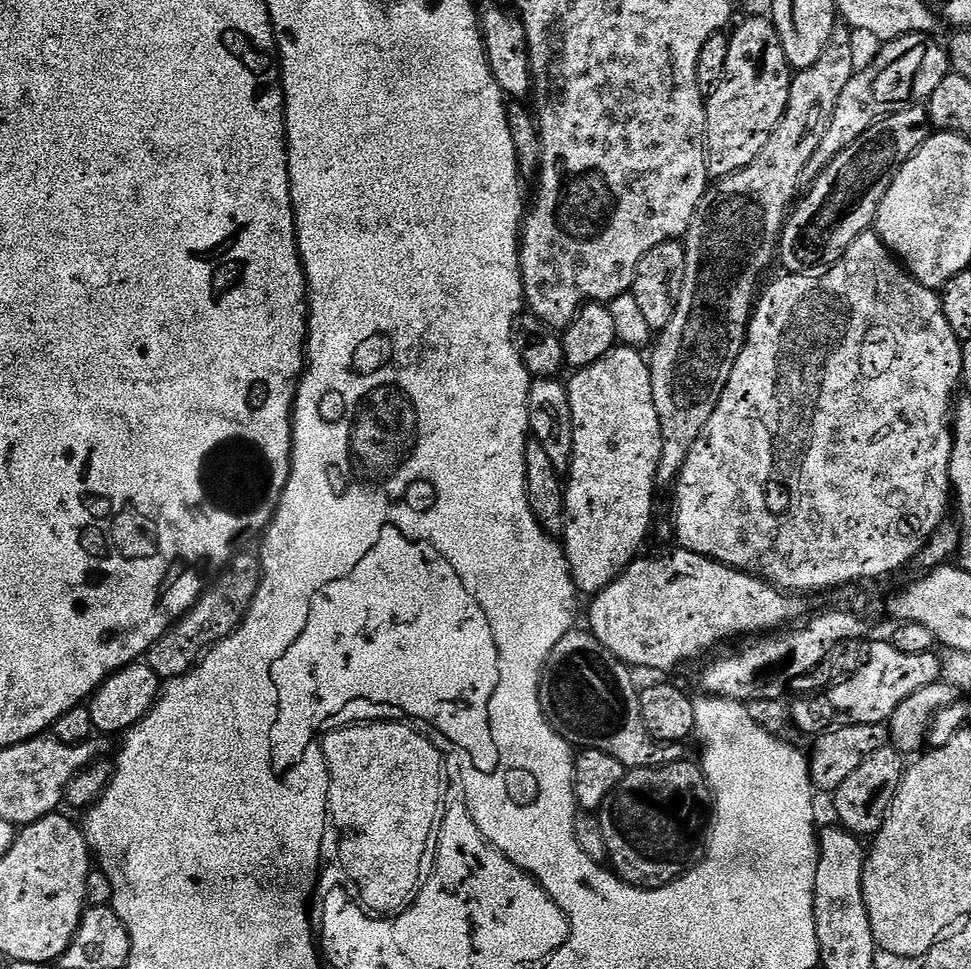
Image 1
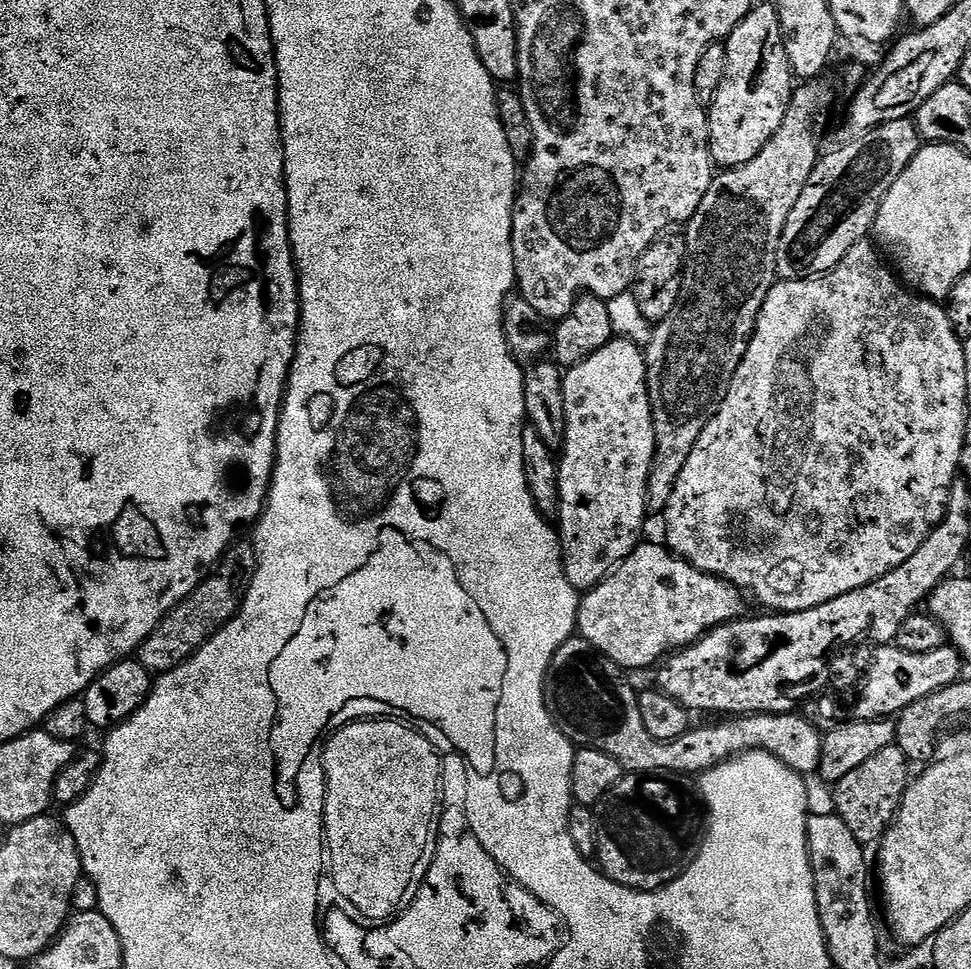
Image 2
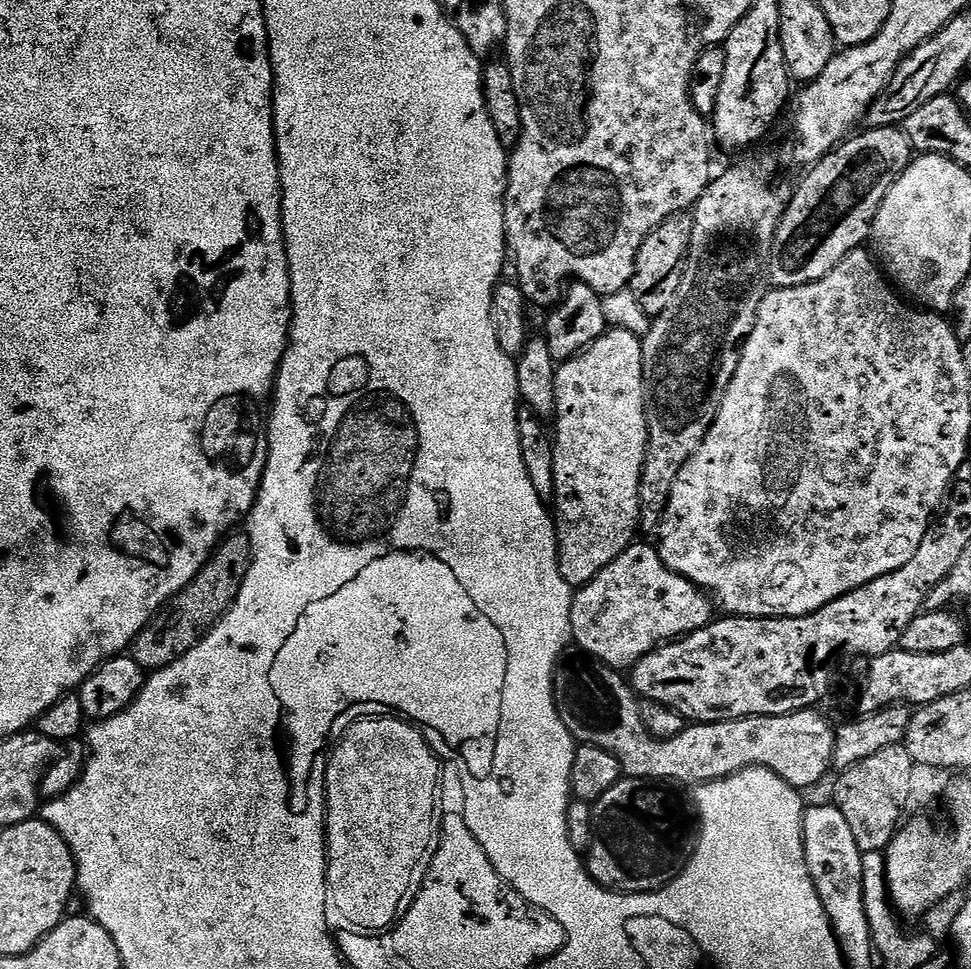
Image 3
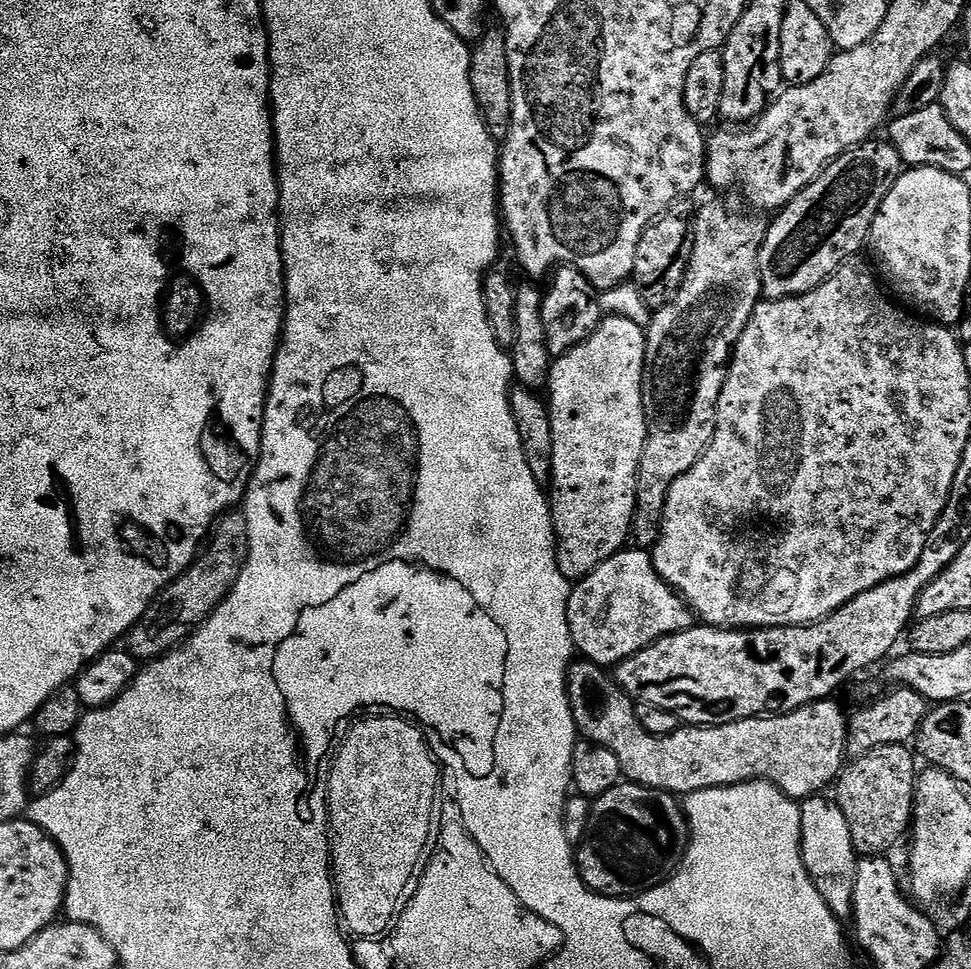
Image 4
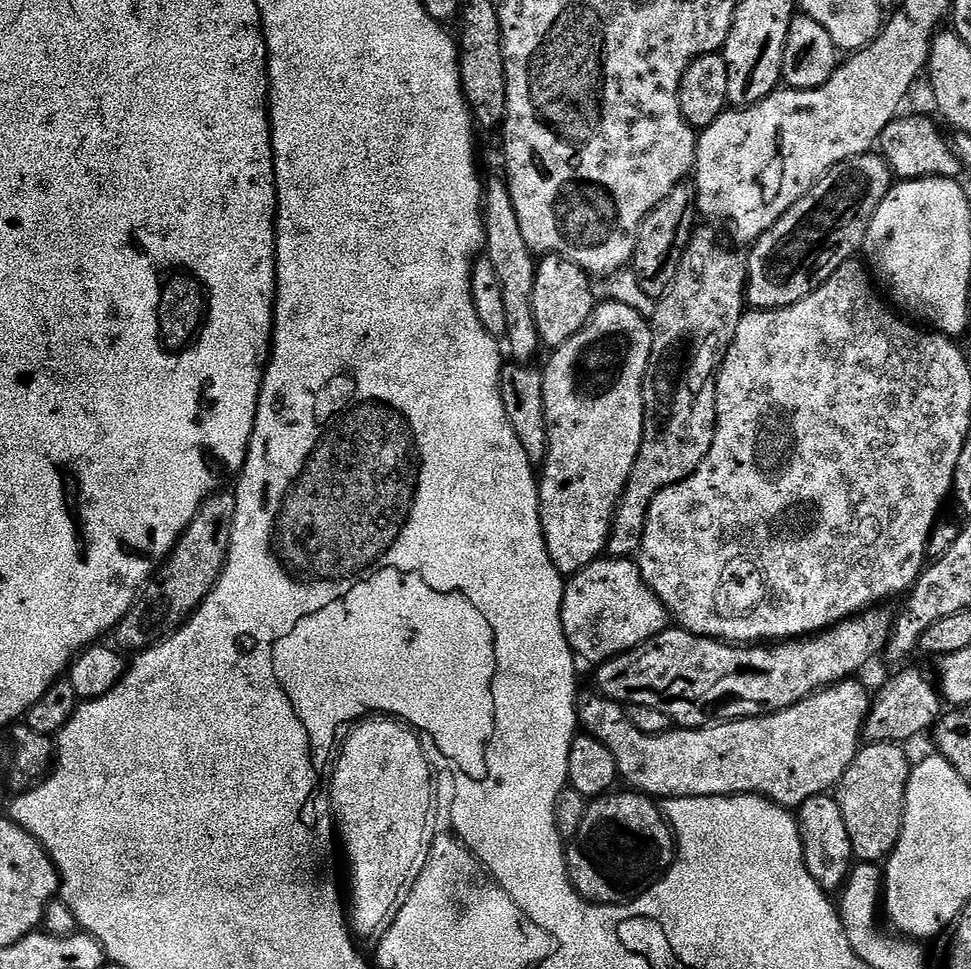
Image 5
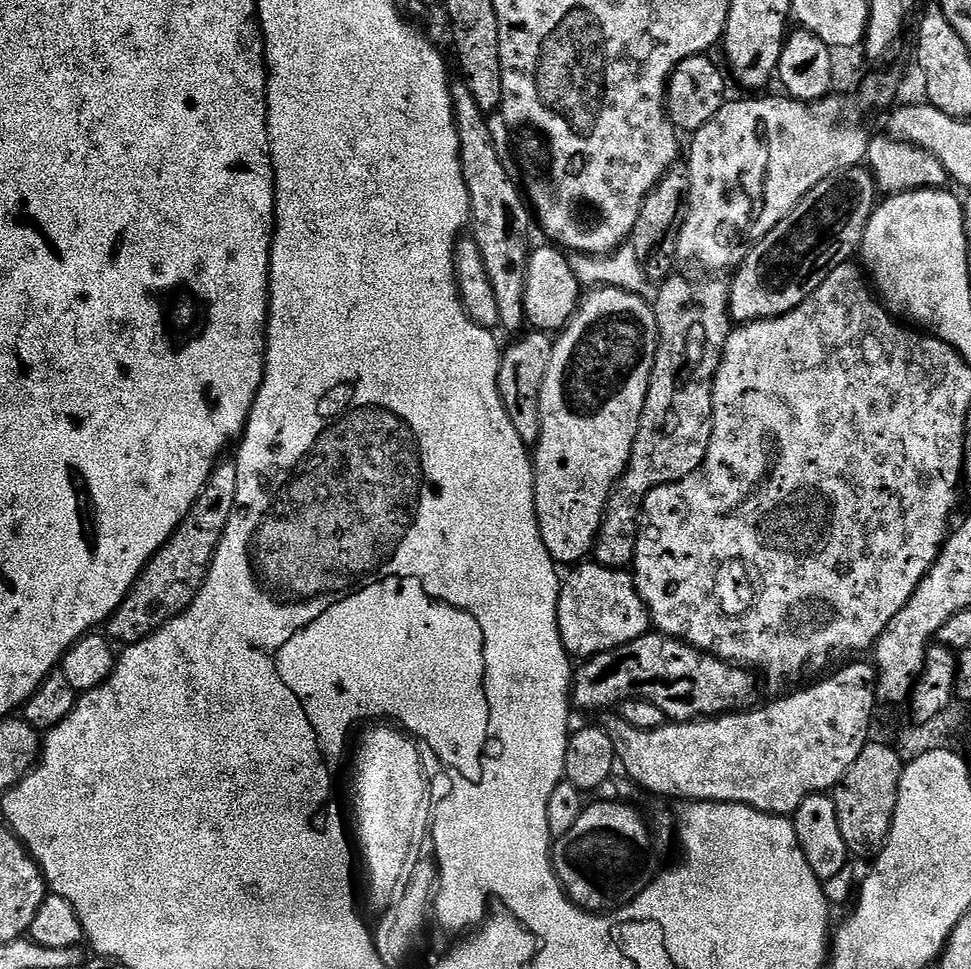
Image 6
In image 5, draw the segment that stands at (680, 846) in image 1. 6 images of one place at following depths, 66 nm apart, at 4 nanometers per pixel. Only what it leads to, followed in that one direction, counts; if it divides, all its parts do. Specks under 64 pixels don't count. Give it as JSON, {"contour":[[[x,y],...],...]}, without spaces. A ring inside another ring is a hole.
{"contour":[[[613,790],[595,797],[582,818],[582,826],[578,826],[578,834],[566,844],[568,873],[572,885],[584,899],[593,904],[626,904],[635,900],[647,888],[657,884],[667,874],[669,866],[676,861],[676,833],[668,823],[668,817],[664,815],[661,805],[642,792],[620,791]]]}

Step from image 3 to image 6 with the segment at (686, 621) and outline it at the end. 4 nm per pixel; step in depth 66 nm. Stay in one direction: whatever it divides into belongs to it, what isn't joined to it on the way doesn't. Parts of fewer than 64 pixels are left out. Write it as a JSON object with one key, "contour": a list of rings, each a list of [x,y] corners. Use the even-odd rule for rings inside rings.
{"contour":[[[584,562],[569,572],[572,573],[561,583],[558,598],[558,630],[569,656],[597,656],[649,635],[648,608],[638,594],[631,571]]]}

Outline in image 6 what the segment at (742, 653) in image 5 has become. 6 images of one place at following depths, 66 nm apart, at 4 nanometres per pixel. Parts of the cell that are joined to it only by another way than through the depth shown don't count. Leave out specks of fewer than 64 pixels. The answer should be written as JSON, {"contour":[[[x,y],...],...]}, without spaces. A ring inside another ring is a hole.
{"contour":[[[663,634],[639,636],[634,642],[597,656],[587,657],[581,664],[584,665],[575,669],[572,678],[570,700],[584,712],[596,712],[599,708],[612,710],[623,700],[649,700],[654,702],[654,706],[658,706],[658,710],[664,712],[669,721],[687,722],[747,709],[756,696],[756,680],[752,677],[755,675],[749,669],[720,660],[684,640],[675,640],[673,636]]]}

